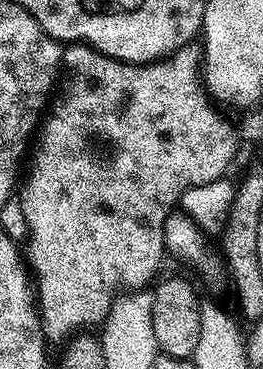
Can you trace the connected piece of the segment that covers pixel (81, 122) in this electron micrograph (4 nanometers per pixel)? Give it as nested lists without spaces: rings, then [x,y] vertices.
[[[82,42],[68,43],[63,49],[62,67],[71,68],[71,73],[67,76],[67,89],[59,101],[56,99],[50,105],[42,121],[41,131],[34,141],[33,155],[30,157],[31,169],[28,172],[26,169],[25,179],[17,192],[19,212],[23,215],[28,230],[31,231],[31,241],[28,242],[27,248],[25,244],[25,256],[29,261],[30,271],[37,277],[37,307],[41,313],[43,331],[48,341],[66,341],[71,333],[82,329],[79,328],[82,324],[98,325],[106,320],[111,302],[120,289],[146,289],[156,279],[155,271],[158,270],[163,256],[165,257],[163,247],[165,218],[169,218],[171,213],[176,211],[186,192],[206,189],[209,182],[224,179],[228,175],[227,167],[230,166],[231,159],[239,148],[239,140],[235,137],[234,126],[214,108],[216,105],[201,79],[201,52],[198,47],[195,49],[195,46],[190,42],[183,48],[176,49],[170,56],[164,56],[162,60],[152,60],[149,64],[127,64],[124,60],[114,60]]]

